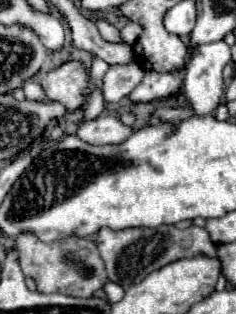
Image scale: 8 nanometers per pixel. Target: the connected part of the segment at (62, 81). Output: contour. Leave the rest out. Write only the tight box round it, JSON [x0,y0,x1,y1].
[36,62,92,112]

